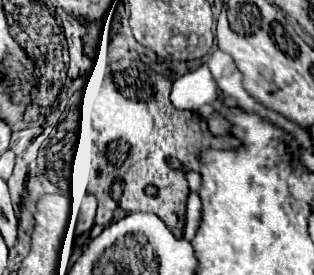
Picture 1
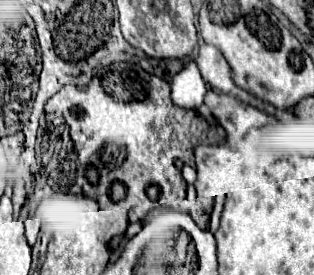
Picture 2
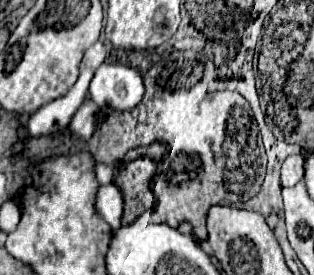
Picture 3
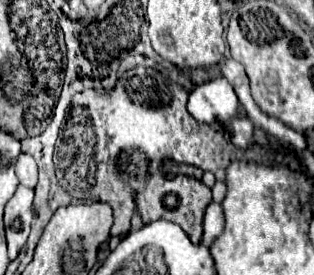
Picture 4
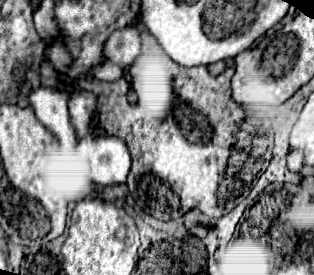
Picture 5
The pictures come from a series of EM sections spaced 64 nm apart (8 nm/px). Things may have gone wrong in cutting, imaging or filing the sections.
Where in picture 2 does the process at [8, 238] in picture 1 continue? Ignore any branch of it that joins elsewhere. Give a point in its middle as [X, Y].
[3, 216]

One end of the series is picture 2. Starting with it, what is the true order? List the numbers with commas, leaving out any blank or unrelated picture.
2, 1, 4, 3, 5

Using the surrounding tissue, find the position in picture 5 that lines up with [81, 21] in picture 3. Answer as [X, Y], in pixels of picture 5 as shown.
[47, 211]

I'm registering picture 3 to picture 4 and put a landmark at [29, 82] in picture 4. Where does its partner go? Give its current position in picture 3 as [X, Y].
[289, 85]

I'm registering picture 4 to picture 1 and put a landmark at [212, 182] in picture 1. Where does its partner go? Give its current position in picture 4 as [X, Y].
[229, 191]

